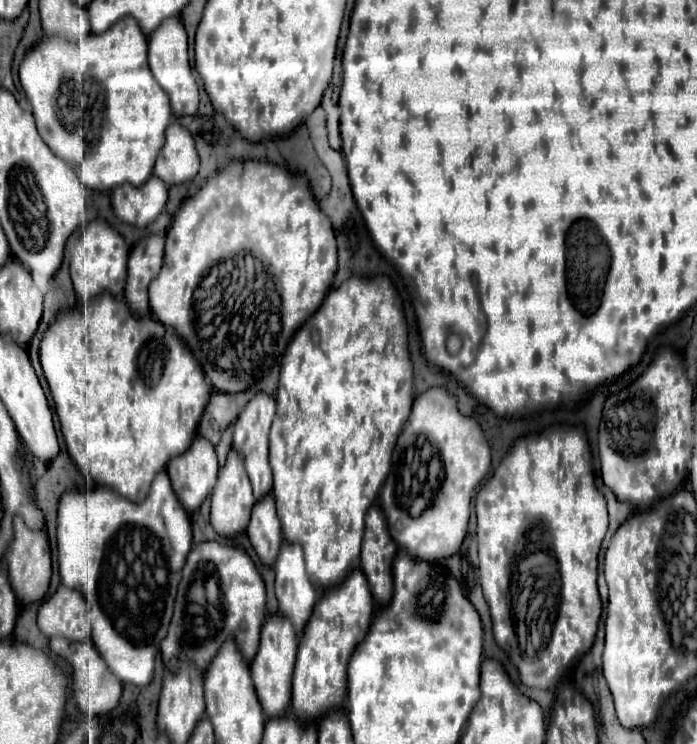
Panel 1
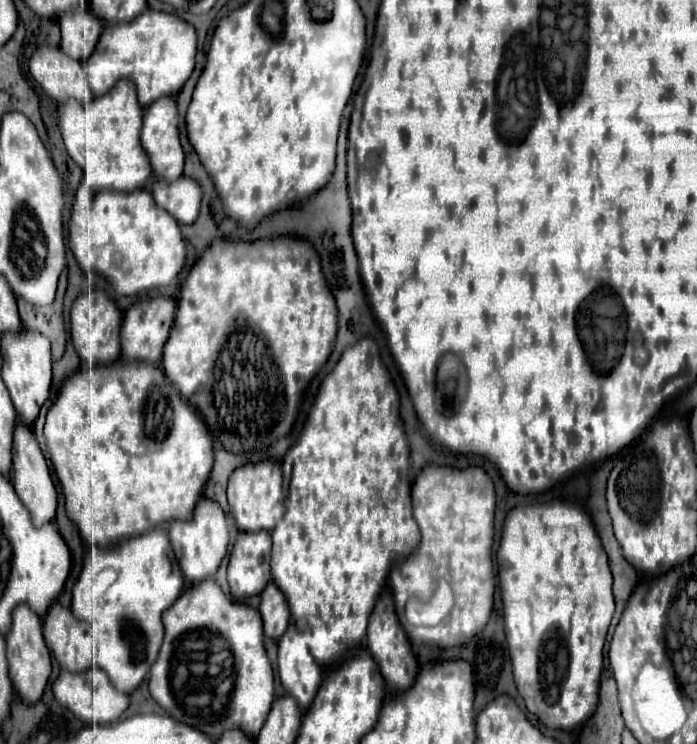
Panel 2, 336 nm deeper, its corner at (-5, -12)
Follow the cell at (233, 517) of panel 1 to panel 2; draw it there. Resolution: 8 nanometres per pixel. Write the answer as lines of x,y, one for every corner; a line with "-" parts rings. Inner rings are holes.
240,532
228,564
228,584
232,598
240,602
244,598
262,594
270,580
270,532

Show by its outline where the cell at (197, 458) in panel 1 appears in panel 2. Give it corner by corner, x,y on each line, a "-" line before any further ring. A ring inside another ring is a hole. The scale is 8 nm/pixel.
200,498
194,514
190,520
176,520
168,526
168,536
170,544
174,550
174,556
178,560
178,566
182,568
182,576
186,582
196,584
208,578
214,578
214,574
220,568
222,558
226,556
228,550
228,526
226,526
226,516
222,508
208,498

